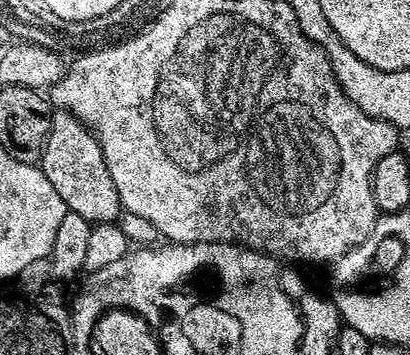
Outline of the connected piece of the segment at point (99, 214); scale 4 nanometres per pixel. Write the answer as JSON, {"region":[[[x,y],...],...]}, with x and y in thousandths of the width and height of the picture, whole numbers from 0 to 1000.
{"region":[[[156,304],[122,330],[115,406],[95,465],[115,507],[124,507],[124,530],[144,541],[166,600],[202,608],[220,631],[293,617],[300,583],[290,541],[280,541],[280,507],[271,507],[271,485],[261,485],[234,377]]]}

